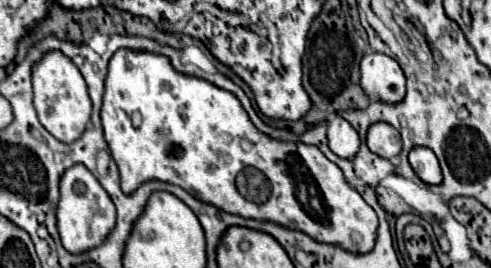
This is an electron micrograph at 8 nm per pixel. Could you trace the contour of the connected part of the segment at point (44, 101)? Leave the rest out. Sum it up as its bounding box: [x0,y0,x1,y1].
[32,50,92,142]

